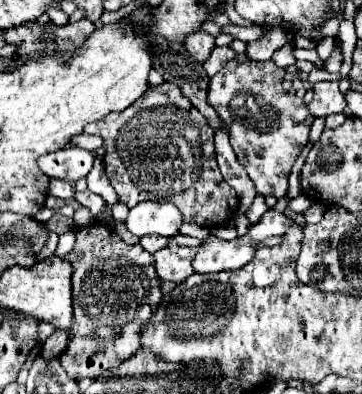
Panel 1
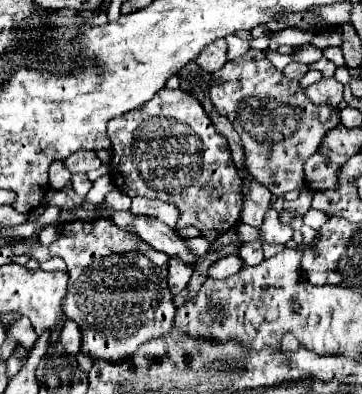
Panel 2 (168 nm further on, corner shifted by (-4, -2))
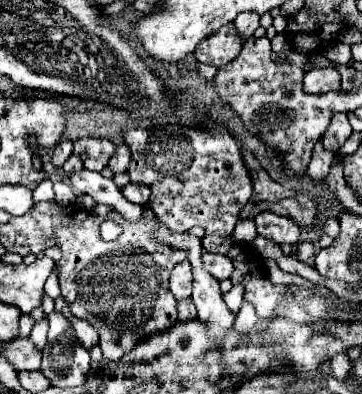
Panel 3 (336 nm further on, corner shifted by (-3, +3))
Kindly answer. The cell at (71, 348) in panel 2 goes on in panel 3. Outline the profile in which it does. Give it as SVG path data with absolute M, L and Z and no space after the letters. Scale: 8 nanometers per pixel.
M66 307L62 309L62 313L68 317L68 321L72 321L72 329L74 329L76 339L80 341L80 345L82 345L82 347L90 349L90 347L94 347L94 345L98 343L98 333L96 333L96 329L94 329L88 321L78 319L78 317L76 317L76 315L72 315Z

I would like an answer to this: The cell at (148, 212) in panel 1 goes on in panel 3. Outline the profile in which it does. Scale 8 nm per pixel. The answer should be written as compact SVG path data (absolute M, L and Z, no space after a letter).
M130 183L128 187L122 189L124 197L132 203L140 203L140 205L148 205L150 201L150 189L144 187L144 185L136 185L136 183Z

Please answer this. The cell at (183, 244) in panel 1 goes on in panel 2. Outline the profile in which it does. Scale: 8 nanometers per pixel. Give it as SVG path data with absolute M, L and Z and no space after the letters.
M177 258L169 260L169 288L173 294L179 294L187 288L191 280L191 270L183 262L177 262Z

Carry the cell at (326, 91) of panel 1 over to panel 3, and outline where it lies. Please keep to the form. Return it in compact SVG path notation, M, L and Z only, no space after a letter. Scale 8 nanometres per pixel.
M334 67L312 69L304 75L306 93L328 93L334 89L340 89L340 73Z

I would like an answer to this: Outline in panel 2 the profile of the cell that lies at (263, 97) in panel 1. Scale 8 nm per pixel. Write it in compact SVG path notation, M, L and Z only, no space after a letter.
M249 50L213 72L209 96L217 112L227 116L239 132L247 170L259 184L269 188L275 198L303 186L305 160L315 154L323 136L339 124L339 108L313 104L305 96L299 80L285 78L261 50Z

